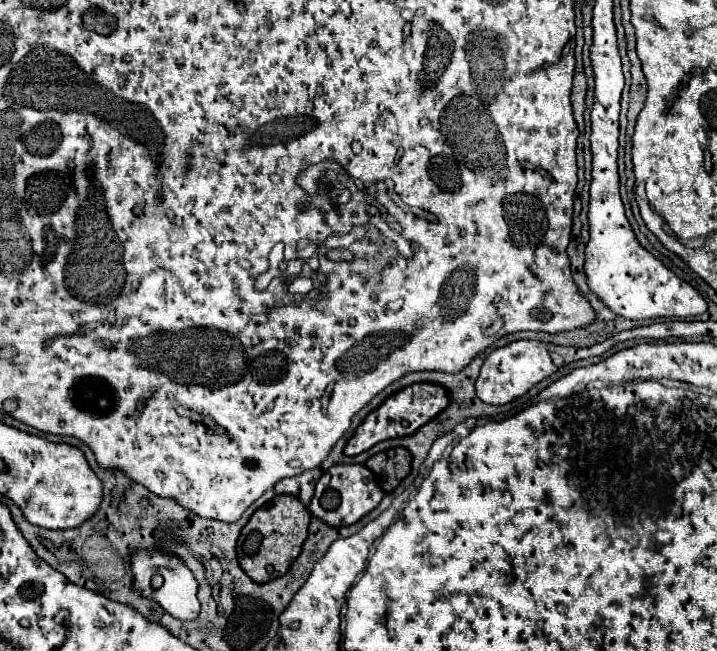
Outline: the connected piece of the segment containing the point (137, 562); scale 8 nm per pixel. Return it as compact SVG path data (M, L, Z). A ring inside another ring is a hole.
M139 550L139 552L133 552L133 558L131 558L131 564L133 564L133 574L135 574L135 588L143 592L143 596L155 600L157 604L161 604L171 616L175 618L181 618L181 620L195 620L197 614L199 614L199 600L197 600L197 580L195 576L187 570L185 564L181 564L175 556L171 554L163 554L163 552L149 552L149 550ZM155 574L161 574L165 578L165 584L163 584L163 578L161 576L155 576ZM153 588L159 588L159 590L153 590Z

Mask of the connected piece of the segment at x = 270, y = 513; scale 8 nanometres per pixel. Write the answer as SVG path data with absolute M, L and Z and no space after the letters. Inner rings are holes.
M279 494L275 496L271 502L267 502L265 506L261 506L245 524L245 528L241 530L241 538L239 538L239 546L237 546L237 556L239 556L239 564L245 570L247 576L251 576L255 582L269 582L273 578L283 576L291 562L299 556L301 546L307 538L307 528L311 522L311 512L307 510L307 506L303 502L299 502L295 496L291 494ZM257 531L263 537L267 538L267 544L263 548L263 538L261 538L261 546L257 552L249 554L243 550L243 542L251 532Z

